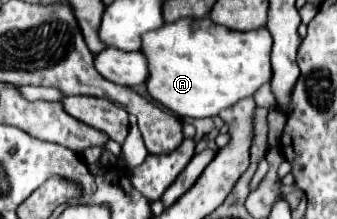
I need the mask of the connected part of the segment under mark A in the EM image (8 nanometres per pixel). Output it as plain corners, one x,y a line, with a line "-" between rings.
210,18
164,24
144,34
142,50
150,64
146,86
154,100
180,118
214,118
270,82
270,48
272,36
266,28
236,32
212,24

